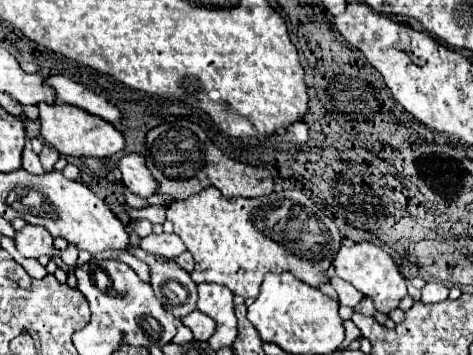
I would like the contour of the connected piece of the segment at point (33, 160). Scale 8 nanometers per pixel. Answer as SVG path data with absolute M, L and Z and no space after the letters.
M30 146L24 148L24 154L22 154L22 166L24 166L24 170L28 170L30 174L44 174L44 172L46 172L46 170L42 168L42 164L40 164L38 154L32 152Z

